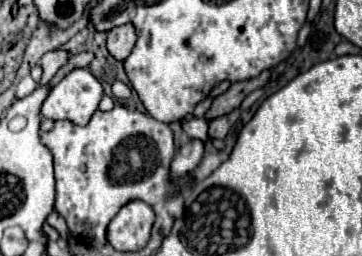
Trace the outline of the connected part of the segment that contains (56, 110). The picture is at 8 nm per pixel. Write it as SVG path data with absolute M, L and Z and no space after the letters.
M74 68L48 94L42 116L50 120L70 120L78 126L90 122L102 100L102 84L88 68Z

